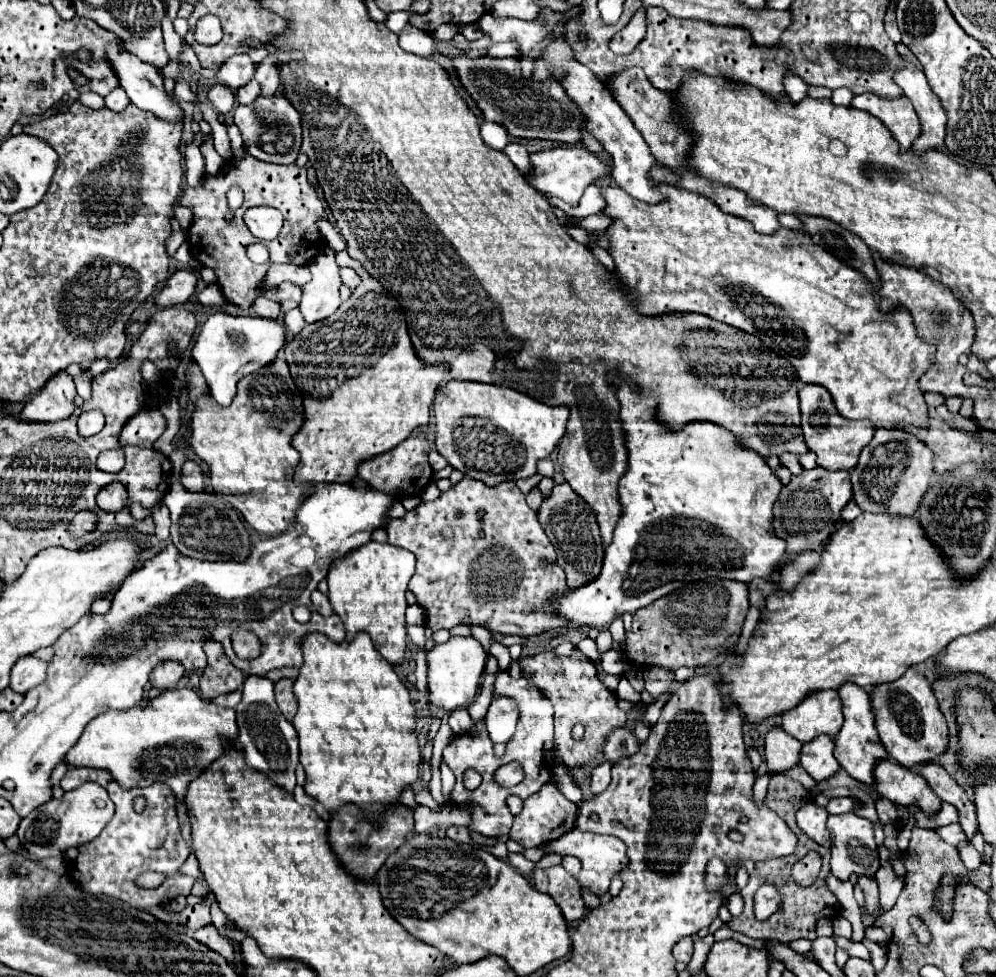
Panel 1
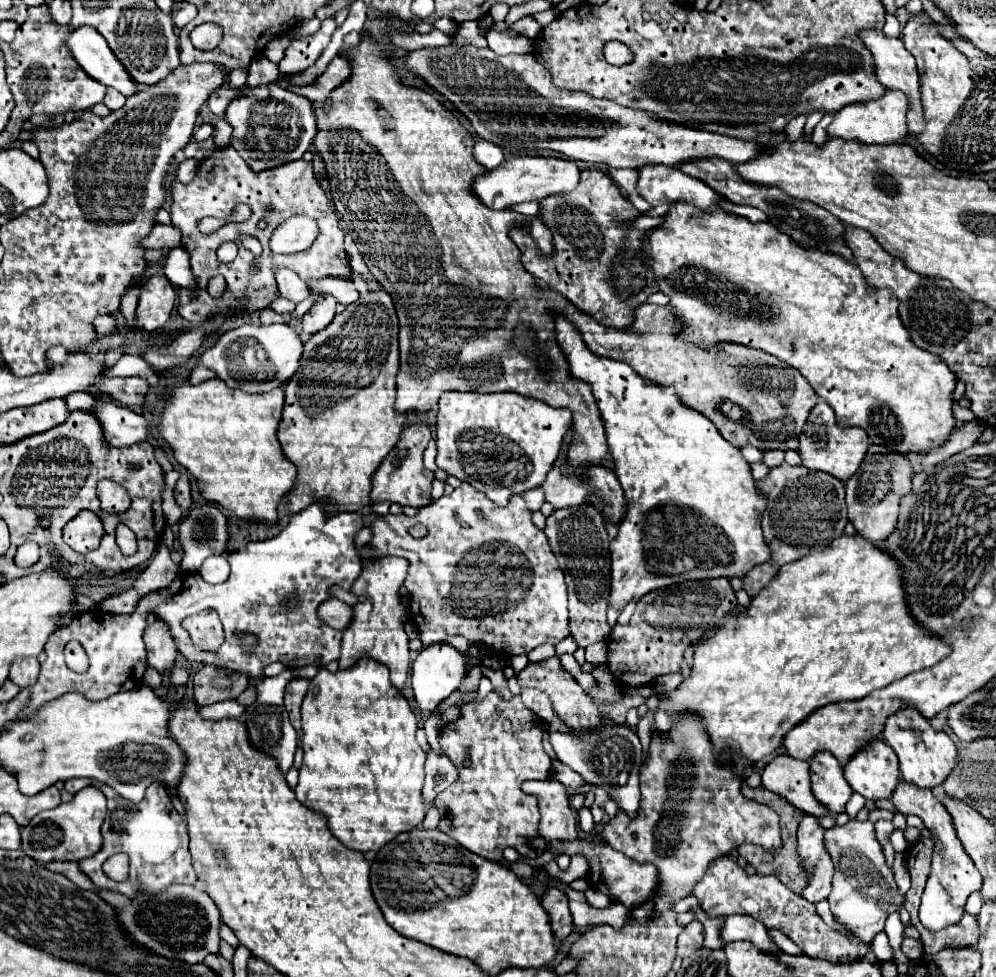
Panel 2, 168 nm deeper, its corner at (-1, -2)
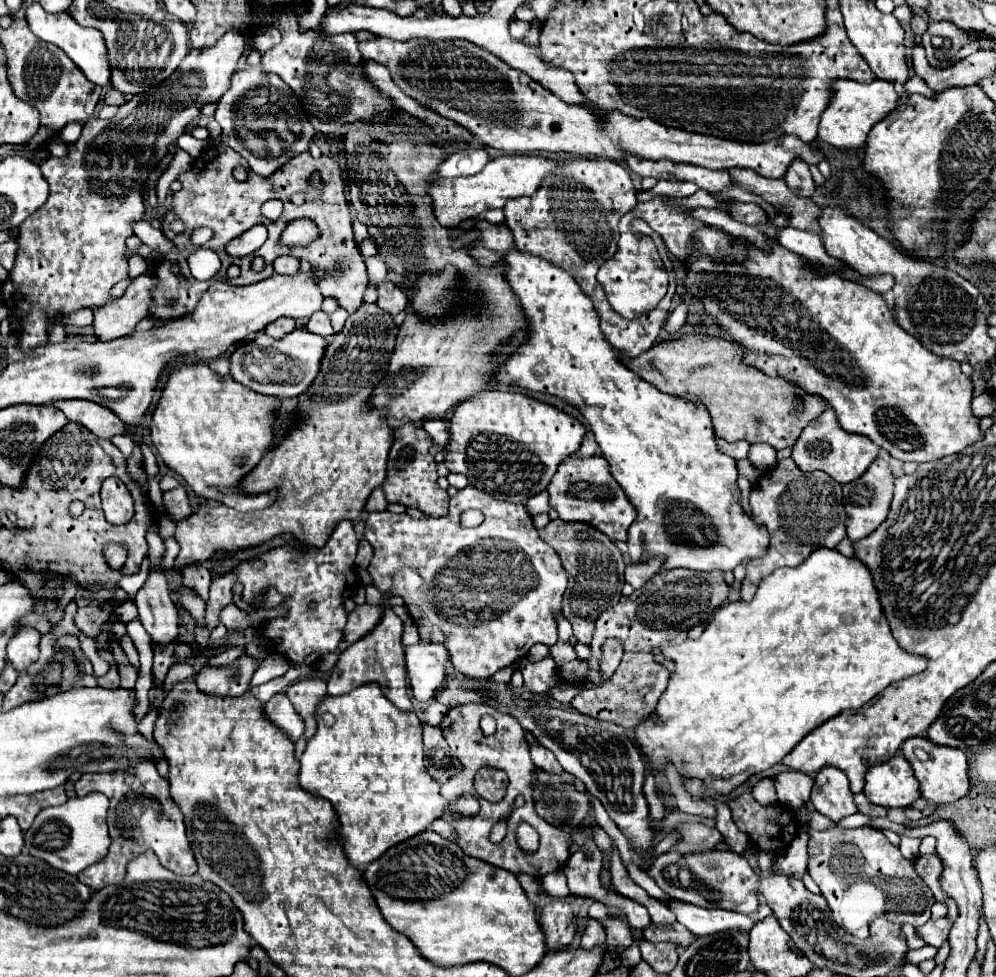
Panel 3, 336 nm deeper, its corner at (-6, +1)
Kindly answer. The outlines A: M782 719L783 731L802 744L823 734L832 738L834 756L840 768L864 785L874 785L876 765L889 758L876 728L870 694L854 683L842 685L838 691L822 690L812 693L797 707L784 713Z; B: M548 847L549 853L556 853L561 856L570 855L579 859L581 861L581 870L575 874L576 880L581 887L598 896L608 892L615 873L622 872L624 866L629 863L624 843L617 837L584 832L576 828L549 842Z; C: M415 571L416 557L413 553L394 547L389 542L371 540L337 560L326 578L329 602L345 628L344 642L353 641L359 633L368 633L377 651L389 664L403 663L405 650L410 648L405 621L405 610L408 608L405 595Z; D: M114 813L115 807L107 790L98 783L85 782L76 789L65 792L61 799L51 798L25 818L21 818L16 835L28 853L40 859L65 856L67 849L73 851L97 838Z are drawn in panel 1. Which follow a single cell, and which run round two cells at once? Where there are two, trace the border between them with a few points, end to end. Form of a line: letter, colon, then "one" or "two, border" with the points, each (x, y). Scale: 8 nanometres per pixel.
A: two, border (837, 691), (841, 699), (843, 722), (834, 738)
B: one
C: one
D: one

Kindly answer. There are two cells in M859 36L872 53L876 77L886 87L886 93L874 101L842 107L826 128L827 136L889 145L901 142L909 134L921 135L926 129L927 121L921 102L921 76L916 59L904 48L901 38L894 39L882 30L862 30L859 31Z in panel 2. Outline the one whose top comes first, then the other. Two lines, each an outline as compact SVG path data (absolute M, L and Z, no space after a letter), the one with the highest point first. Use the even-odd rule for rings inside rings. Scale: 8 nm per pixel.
M882 30L859 31L862 43L870 49L875 65L875 73L878 81L886 90L898 90L906 94L909 99L909 114L907 116L909 134L921 135L926 129L927 121L921 102L921 76L916 59L903 46L901 38L892 38L884 34Z
M886 90L883 97L846 105L836 112L835 119L826 128L828 137L844 138L867 144L889 145L901 142L909 135L909 99L898 90Z

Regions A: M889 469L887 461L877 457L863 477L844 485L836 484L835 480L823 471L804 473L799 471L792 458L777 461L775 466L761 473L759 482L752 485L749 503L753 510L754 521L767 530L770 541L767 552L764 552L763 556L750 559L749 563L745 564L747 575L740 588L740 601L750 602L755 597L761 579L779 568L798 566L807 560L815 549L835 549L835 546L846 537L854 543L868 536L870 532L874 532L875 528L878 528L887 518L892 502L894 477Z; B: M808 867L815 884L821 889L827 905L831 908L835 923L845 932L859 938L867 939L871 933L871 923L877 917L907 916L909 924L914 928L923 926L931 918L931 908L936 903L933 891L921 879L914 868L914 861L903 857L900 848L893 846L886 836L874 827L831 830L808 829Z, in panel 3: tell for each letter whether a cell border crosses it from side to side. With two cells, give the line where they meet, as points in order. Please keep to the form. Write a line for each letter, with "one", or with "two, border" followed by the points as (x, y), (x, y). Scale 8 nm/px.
A: two, border (841, 485), (844, 511), (846, 536)
B: one

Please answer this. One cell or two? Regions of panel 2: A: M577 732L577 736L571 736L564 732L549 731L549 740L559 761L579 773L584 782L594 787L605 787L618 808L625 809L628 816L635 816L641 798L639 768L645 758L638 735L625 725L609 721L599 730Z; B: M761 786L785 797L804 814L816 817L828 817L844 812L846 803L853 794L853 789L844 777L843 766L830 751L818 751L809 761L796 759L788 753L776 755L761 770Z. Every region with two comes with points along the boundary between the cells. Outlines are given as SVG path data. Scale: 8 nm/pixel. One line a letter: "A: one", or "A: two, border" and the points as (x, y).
A: one
B: two, border (809, 761), (808, 777), (811, 793), (834, 814)

